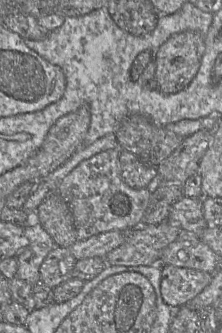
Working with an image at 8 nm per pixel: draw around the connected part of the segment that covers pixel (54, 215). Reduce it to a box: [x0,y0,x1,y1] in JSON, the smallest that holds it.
[38,193,76,248]

